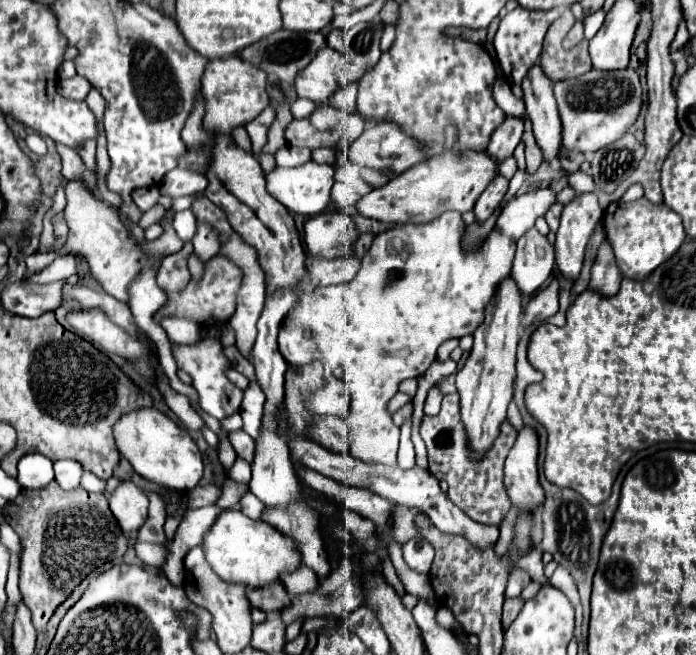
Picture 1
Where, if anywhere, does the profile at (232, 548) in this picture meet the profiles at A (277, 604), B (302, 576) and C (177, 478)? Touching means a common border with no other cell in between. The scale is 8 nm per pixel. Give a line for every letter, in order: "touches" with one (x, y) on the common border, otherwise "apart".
A: touches (265, 586)
B: touches (290, 572)
C: apart

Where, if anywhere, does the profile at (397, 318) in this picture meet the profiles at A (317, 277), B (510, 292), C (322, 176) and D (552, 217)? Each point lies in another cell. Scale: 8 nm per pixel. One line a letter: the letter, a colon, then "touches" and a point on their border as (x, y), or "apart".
A: touches (351, 278)
B: touches (487, 303)
C: apart
D: touches (549, 208)

